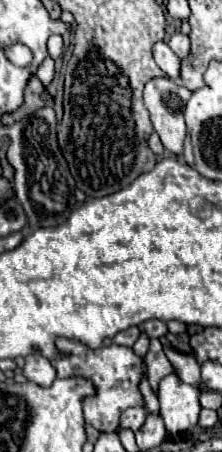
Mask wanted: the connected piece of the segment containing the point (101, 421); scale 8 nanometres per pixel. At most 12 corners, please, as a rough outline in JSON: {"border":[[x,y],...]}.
{"border":[[57,340],[59,378],[85,376],[95,396],[85,422],[117,432],[123,410],[143,404],[145,360],[129,346]]}

